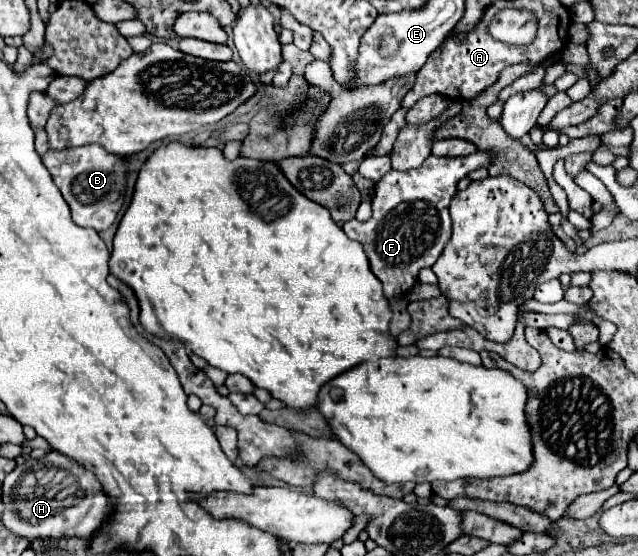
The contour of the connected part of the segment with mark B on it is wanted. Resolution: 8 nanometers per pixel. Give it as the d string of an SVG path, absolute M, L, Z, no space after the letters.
M85 145L69 147L69 151L47 151L43 155L43 163L51 171L53 181L71 207L71 217L79 227L91 227L95 231L111 227L123 205L121 195L127 177L125 161L119 155L107 153L101 145Z

